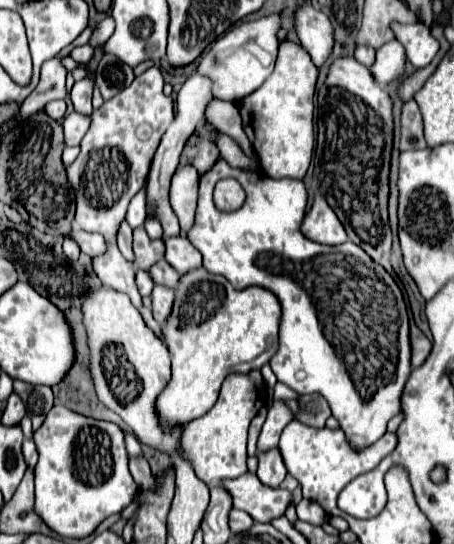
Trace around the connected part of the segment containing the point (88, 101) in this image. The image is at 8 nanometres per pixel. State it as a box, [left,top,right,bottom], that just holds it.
[70,76,92,116]

